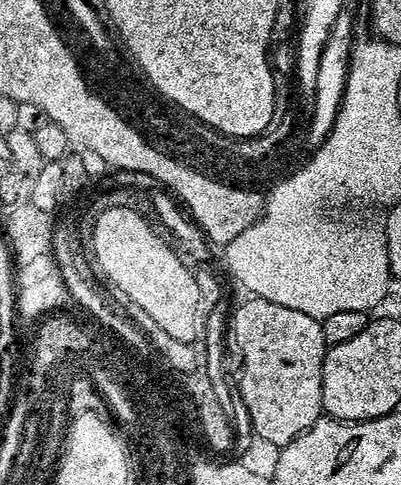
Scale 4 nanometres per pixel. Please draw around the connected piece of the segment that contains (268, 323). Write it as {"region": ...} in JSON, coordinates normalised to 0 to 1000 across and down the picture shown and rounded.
{"region":[[[618,610],[611,616],[608,625],[596,625],[586,633],[586,639],[599,647],[599,676],[594,676],[596,715],[601,718],[601,742],[613,759],[613,775],[601,775],[601,786],[608,792],[608,808],[601,816],[613,816],[608,831],[623,849],[633,895],[673,909],[673,913],[696,924],[711,920],[723,907],[741,903],[753,889],[776,882],[803,854],[803,751],[808,748],[813,707],[798,674],[800,658],[763,652],[763,643],[743,643],[733,635],[703,635],[703,627],[683,627],[661,614]]]}

